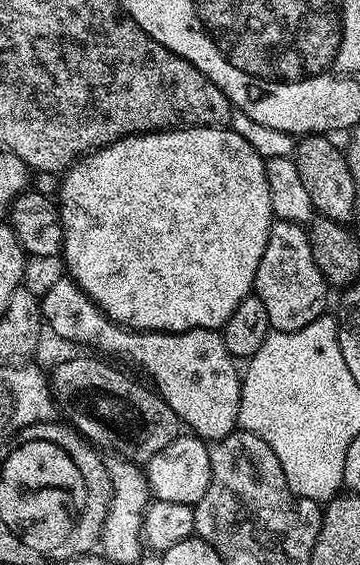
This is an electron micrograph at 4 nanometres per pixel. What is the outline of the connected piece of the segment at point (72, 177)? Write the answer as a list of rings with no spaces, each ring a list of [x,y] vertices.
[[[217,127],[215,129],[162,129],[159,133],[135,133],[133,137],[123,137],[106,147],[94,150],[87,157],[81,157],[76,164],[71,165],[63,176],[59,178],[59,181],[61,181],[58,208],[60,210],[60,222],[62,223],[62,235],[64,236],[62,262],[64,261],[65,267],[68,268],[65,269],[67,276],[76,282],[76,286],[110,320],[116,321],[128,329],[145,329],[146,331],[158,331],[159,333],[181,333],[182,331],[190,331],[191,329],[219,330],[226,323],[226,319],[230,319],[230,315],[234,315],[234,307],[238,307],[238,303],[242,303],[242,299],[246,299],[253,292],[258,263],[262,263],[262,251],[266,251],[266,239],[268,238],[268,232],[274,218],[272,208],[270,207],[270,187],[266,183],[266,167],[264,166],[264,162],[264,158],[258,155],[258,151],[254,151],[254,147],[250,147],[250,143],[246,143],[246,139],[242,139],[242,135],[238,135],[231,127]]]

